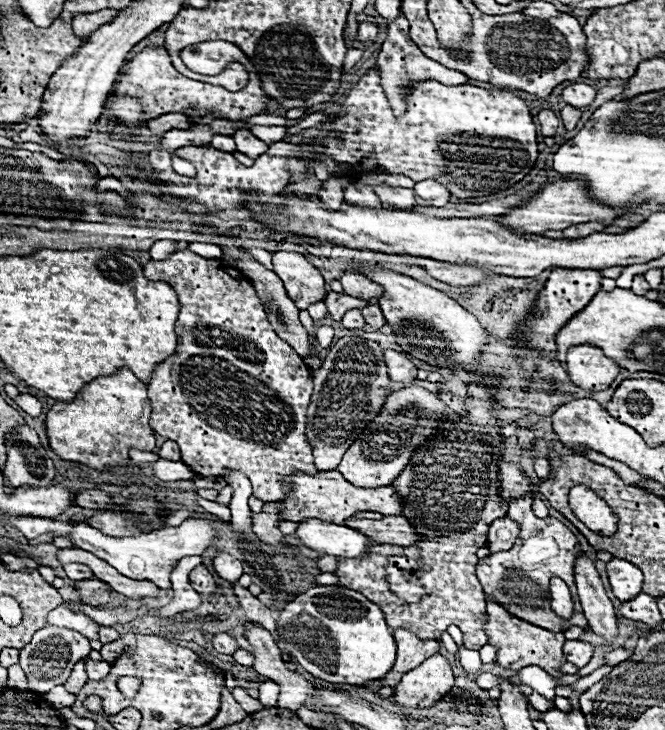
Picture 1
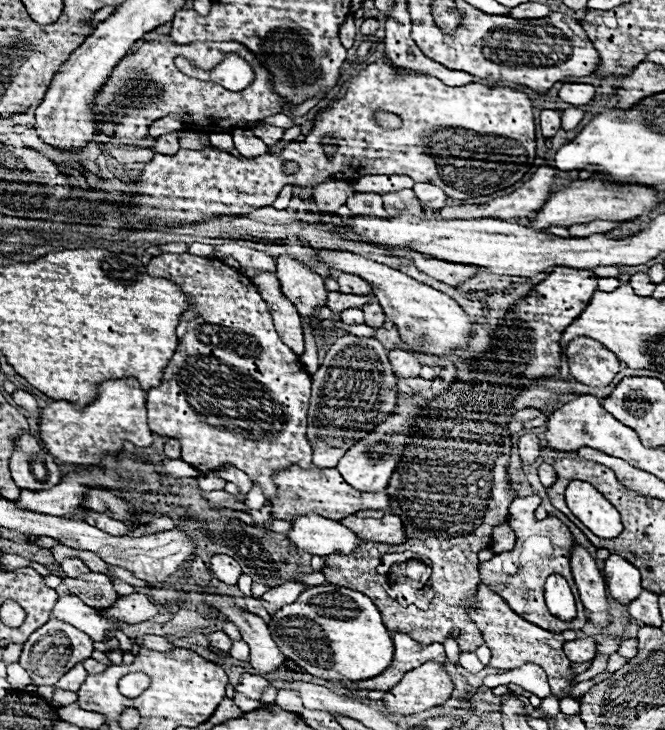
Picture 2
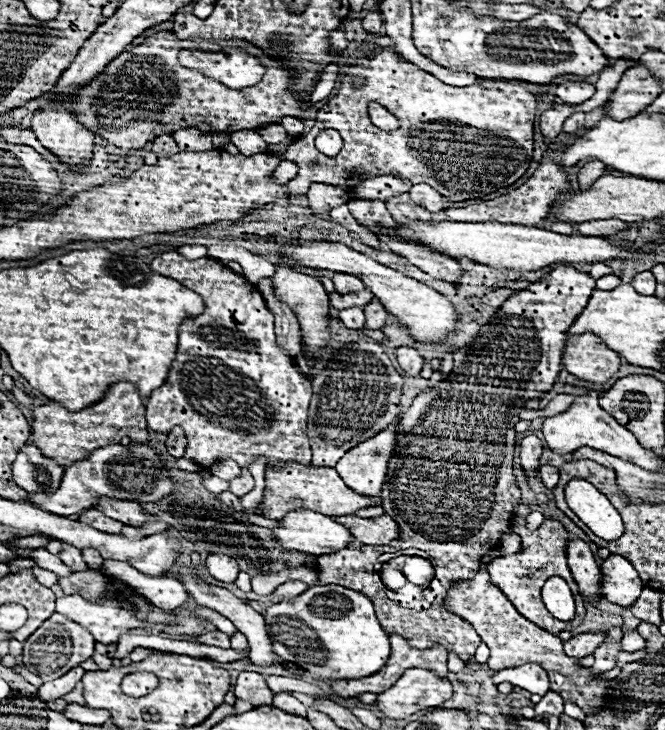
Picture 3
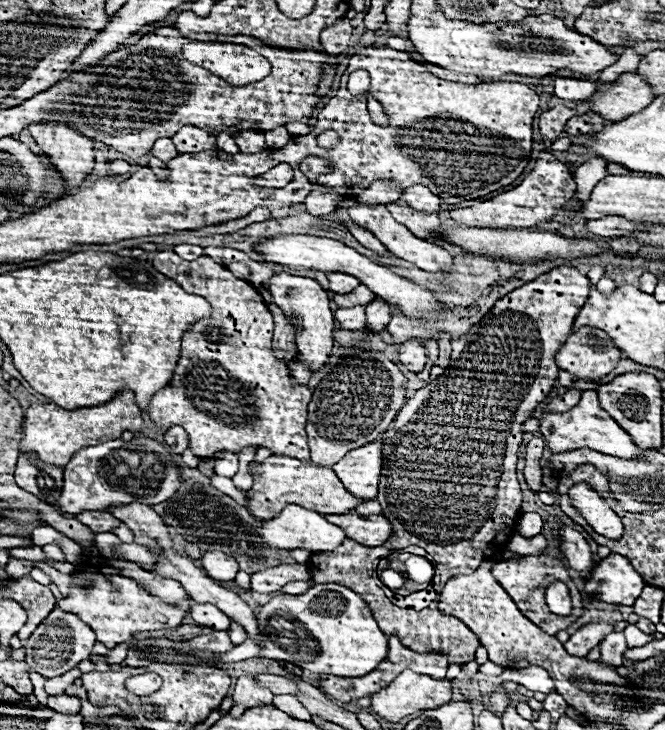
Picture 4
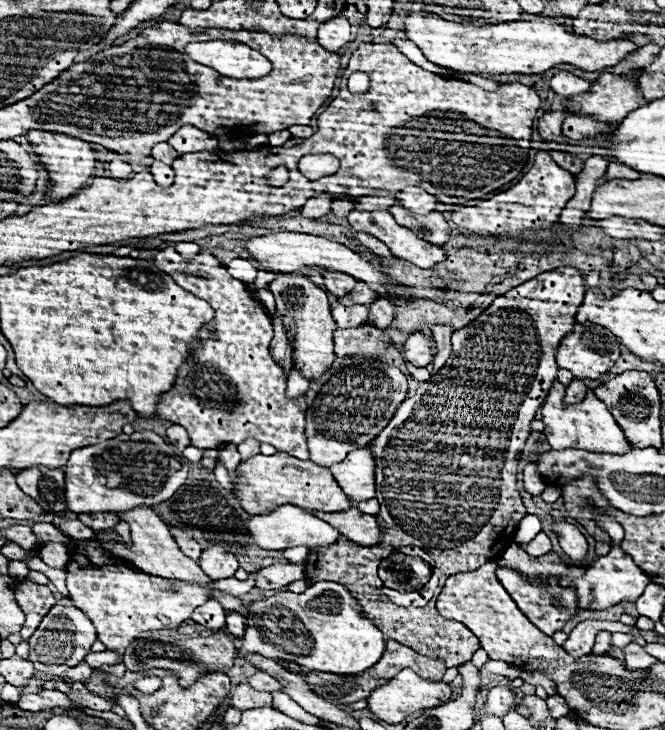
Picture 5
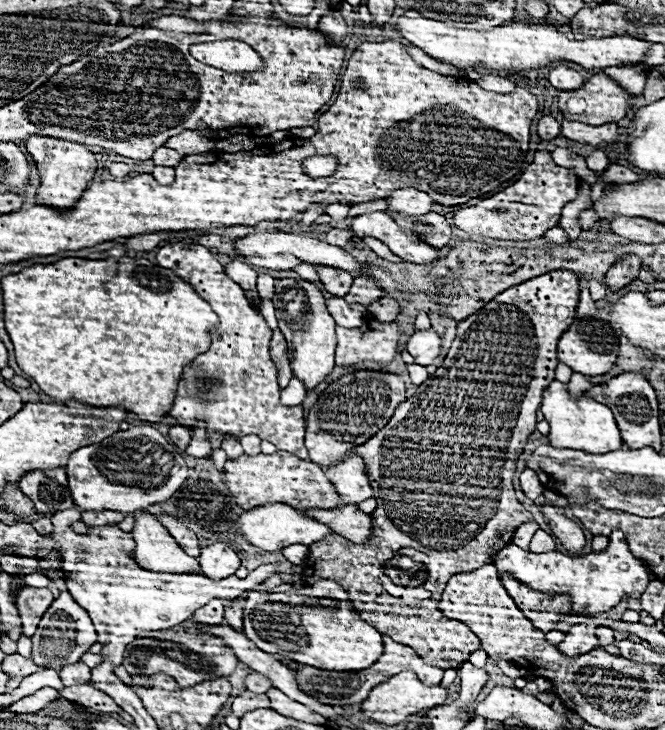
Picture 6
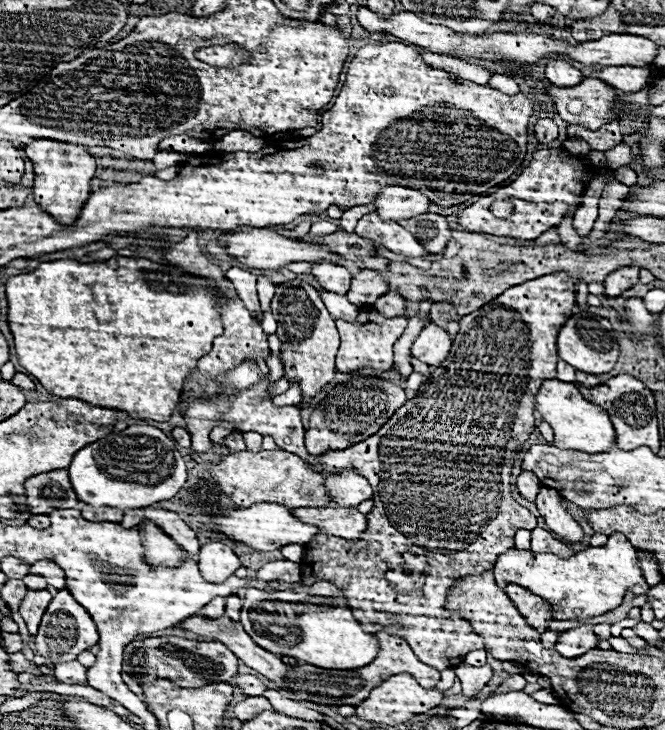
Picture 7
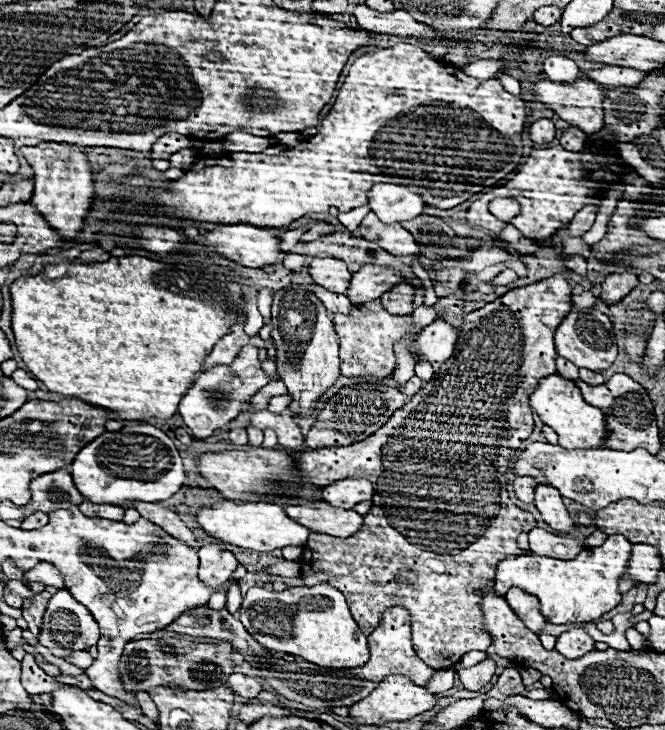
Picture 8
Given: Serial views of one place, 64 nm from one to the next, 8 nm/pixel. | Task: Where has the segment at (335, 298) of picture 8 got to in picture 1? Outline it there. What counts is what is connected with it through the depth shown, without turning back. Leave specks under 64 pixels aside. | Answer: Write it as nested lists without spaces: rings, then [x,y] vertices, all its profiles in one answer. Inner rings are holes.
[[[354,308],[354,310],[348,310],[348,312],[344,314],[342,324],[344,324],[346,328],[360,328],[360,326],[364,326],[366,322],[364,322],[364,318],[362,318],[362,312]]]

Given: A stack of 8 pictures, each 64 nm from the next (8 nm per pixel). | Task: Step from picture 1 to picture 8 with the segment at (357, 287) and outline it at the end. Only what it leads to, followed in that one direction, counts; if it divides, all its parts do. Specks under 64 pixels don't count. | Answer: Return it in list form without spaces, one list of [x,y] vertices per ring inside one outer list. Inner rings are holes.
[[[310,258],[308,272],[316,284],[322,284],[330,292],[346,294],[350,284],[350,272],[344,260],[338,258]]]

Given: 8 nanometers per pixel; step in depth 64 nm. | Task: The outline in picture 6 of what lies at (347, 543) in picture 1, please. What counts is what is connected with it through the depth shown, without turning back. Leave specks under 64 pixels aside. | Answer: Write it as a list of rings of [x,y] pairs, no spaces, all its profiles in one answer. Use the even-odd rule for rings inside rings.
[[[268,504],[268,506],[258,506],[258,508],[242,512],[236,520],[236,532],[242,534],[252,546],[256,546],[264,552],[282,550],[290,544],[310,546],[310,544],[326,538],[328,534],[332,534],[324,524],[318,524],[318,522],[302,516],[298,510],[294,510],[286,504]]]

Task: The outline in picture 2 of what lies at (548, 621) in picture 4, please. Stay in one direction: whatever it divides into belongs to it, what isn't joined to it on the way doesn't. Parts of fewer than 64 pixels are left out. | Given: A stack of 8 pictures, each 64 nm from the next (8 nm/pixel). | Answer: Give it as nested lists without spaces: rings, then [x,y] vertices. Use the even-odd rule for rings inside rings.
[[[534,494],[528,498],[516,498],[510,504],[510,526],[514,526],[514,532],[518,536],[516,548],[512,552],[496,554],[492,560],[480,564],[480,578],[486,586],[490,586],[494,592],[498,592],[510,608],[520,614],[524,620],[530,620],[532,624],[538,624],[540,628],[546,628],[550,632],[564,632],[564,630],[580,630],[584,620],[584,610],[578,600],[578,616],[570,622],[562,622],[556,616],[552,616],[544,604],[544,582],[550,574],[560,574],[566,580],[570,580],[572,590],[576,590],[572,572],[570,572],[570,550],[574,546],[574,538],[570,530],[554,516],[548,516],[540,522],[534,520],[534,510],[541,503],[542,498]]]

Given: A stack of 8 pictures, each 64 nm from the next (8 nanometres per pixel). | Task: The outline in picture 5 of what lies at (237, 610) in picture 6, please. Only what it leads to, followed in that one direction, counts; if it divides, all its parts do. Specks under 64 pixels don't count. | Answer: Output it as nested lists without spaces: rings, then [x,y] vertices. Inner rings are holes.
[[[226,612],[226,630],[232,634],[232,636],[238,636],[242,638],[244,636],[244,616],[240,614],[234,614],[234,612]]]

